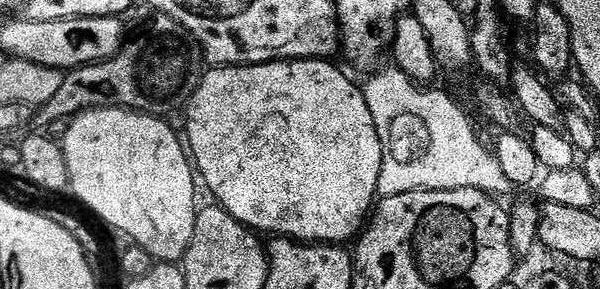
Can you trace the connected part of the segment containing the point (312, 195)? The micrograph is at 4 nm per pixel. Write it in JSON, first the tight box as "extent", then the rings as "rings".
{"extent":[185,58,383,244],"rings":[[[305,58],[297,62],[262,62],[256,66],[220,66],[218,68],[211,68],[200,77],[199,86],[195,89],[195,95],[191,97],[190,102],[188,102],[185,107],[185,115],[187,114],[187,138],[185,134],[185,142],[189,147],[189,154],[193,159],[194,169],[201,179],[202,185],[203,182],[207,185],[208,192],[215,197],[212,199],[214,199],[218,205],[222,206],[224,210],[227,210],[229,216],[233,216],[241,224],[245,224],[249,229],[258,232],[260,235],[267,234],[266,236],[290,238],[300,244],[347,244],[347,241],[349,241],[351,237],[354,239],[356,235],[364,229],[365,223],[368,221],[369,215],[376,205],[377,195],[379,193],[377,180],[381,176],[381,164],[383,163],[381,136],[377,136],[377,124],[373,124],[373,112],[369,112],[369,104],[365,104],[365,96],[363,95],[362,89],[360,89],[358,85],[354,86],[354,84],[334,66],[335,64],[336,63],[331,60]]]}

